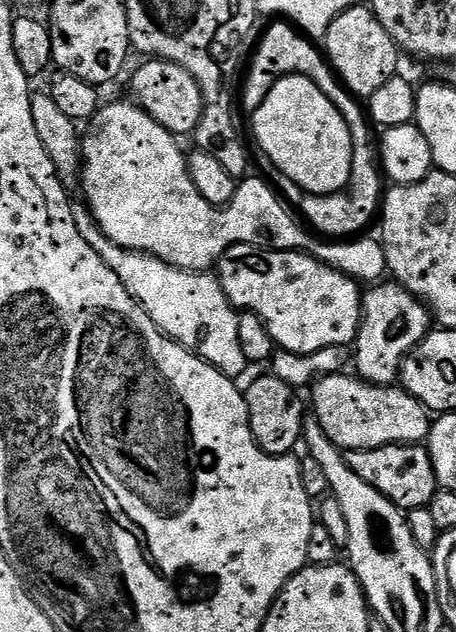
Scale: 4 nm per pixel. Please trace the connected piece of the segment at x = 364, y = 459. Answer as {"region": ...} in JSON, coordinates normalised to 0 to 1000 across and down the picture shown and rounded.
{"region":[[[857,701],[829,710],[785,710],[759,720],[768,742],[803,761],[803,767],[820,767],[829,780],[838,780],[864,801],[893,812],[936,802],[961,774],[947,725],[936,706],[917,701]]]}

